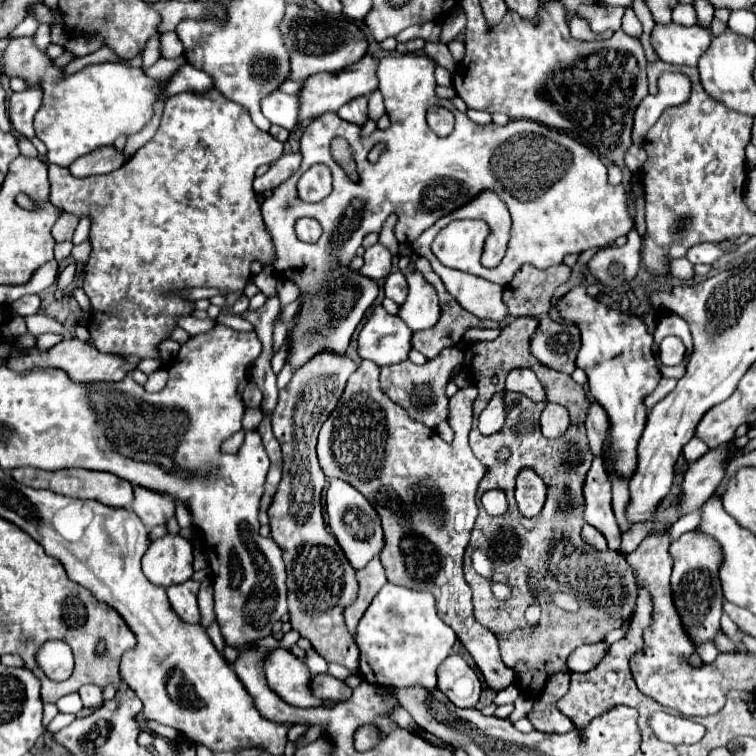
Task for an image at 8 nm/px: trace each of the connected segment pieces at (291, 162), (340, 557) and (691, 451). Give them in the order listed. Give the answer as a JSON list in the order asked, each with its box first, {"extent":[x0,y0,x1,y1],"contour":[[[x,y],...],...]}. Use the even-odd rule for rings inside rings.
[{"extent":[255,153,301,191],"contour":[[[287,153],[287,155],[281,155],[275,163],[271,163],[269,171],[255,179],[255,185],[257,185],[257,191],[271,191],[275,189],[279,183],[287,181],[301,165],[301,155],[299,153]]]},{"extent":[269,349,359,671],"contour":[[[325,349],[295,369],[289,385],[279,391],[273,411],[273,433],[283,449],[283,479],[269,507],[271,537],[283,549],[287,567],[291,625],[301,637],[311,641],[313,649],[325,661],[345,665],[351,671],[359,665],[359,647],[345,627],[343,611],[357,599],[359,585],[355,569],[347,561],[337,539],[325,529],[321,493],[329,481],[317,461],[315,445],[321,425],[335,411],[347,379],[355,369],[357,363],[353,359]]]},{"extent":[683,437,709,463],"contour":[[[693,437],[693,439],[683,447],[683,455],[685,455],[685,459],[687,459],[689,463],[693,463],[693,461],[699,459],[699,457],[703,457],[707,451],[709,451],[709,447],[707,447],[699,437]]]}]

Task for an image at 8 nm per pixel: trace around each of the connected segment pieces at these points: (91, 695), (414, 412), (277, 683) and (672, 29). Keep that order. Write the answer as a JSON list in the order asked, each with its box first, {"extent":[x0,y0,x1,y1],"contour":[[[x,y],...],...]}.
[{"extent":[79,685,103,707],"contour":[[[93,685],[83,687],[83,689],[79,691],[79,695],[81,695],[81,699],[83,699],[83,705],[85,705],[85,707],[101,707],[101,705],[103,705],[101,691],[103,691],[101,687],[93,687]]]},{"extent":[381,347,463,429],"contour":[[[457,347],[443,349],[439,353],[439,357],[427,361],[425,365],[415,365],[407,359],[399,365],[391,365],[391,367],[381,369],[381,391],[393,403],[401,405],[411,419],[415,419],[415,421],[433,429],[441,421],[445,421],[447,415],[449,415],[445,385],[449,383],[449,379],[453,375],[453,369],[457,369],[459,365],[463,365],[463,349],[457,349]]]},{"extent":[265,649,323,707],"contour":[[[275,649],[267,663],[265,675],[269,687],[287,703],[295,707],[321,707],[323,699],[311,691],[311,673],[307,665],[287,649]]]},{"extent":[651,23,711,67],"contour":[[[657,23],[651,31],[651,45],[661,61],[695,67],[699,55],[709,47],[711,33],[699,25],[685,27],[677,23]]]}]

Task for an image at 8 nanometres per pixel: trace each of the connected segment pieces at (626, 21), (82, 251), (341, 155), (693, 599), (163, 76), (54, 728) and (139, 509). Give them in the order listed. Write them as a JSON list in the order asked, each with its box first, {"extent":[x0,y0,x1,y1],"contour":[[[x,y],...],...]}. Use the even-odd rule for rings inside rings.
[{"extent":[623,7,643,39],"contour":[[[627,7],[627,11],[625,11],[625,17],[623,17],[623,31],[625,31],[627,35],[637,37],[637,39],[641,39],[641,35],[643,35],[643,27],[641,27],[641,23],[639,23],[639,19],[635,17],[635,13],[633,13],[631,7]]]},{"extent":[71,239,91,263],"contour":[[[85,239],[83,243],[79,243],[79,245],[75,245],[75,247],[73,247],[73,253],[71,253],[71,257],[73,257],[75,261],[87,263],[87,259],[89,259],[89,253],[91,253],[91,241],[89,241],[89,239]]]},{"extent":[331,139,357,179],"contour":[[[333,139],[331,143],[331,153],[335,157],[335,161],[339,161],[343,165],[343,169],[349,173],[351,179],[357,179],[357,173],[355,173],[355,163],[351,159],[351,149],[347,145],[345,139]]]},{"extent":[671,533,747,651],"contour":[[[685,533],[677,541],[671,543],[671,557],[673,557],[673,575],[671,575],[671,587],[673,587],[673,599],[677,605],[677,611],[683,619],[683,625],[687,627],[687,633],[701,645],[705,639],[715,639],[719,651],[747,651],[745,645],[731,641],[725,633],[719,629],[719,617],[723,613],[723,593],[721,593],[721,581],[719,581],[719,569],[723,563],[723,551],[721,545],[705,533]]]},{"extent":[145,57,185,83],"contour":[[[179,57],[179,59],[159,59],[153,67],[149,67],[149,69],[145,69],[145,73],[153,79],[157,79],[159,83],[165,83],[177,69],[179,69],[179,65],[183,65],[185,63],[185,59],[183,57]]]},{"extent":[47,713,75,733],"contour":[[[59,713],[59,715],[57,715],[57,717],[47,725],[47,731],[57,733],[57,731],[61,731],[63,727],[67,727],[73,719],[75,719],[75,715],[63,715],[63,713]]]},{"extent":[131,485,175,527],"contour":[[[133,485],[133,491],[135,499],[131,503],[131,509],[143,519],[143,523],[147,523],[147,527],[157,527],[175,513],[175,501],[169,495],[139,485]]]}]

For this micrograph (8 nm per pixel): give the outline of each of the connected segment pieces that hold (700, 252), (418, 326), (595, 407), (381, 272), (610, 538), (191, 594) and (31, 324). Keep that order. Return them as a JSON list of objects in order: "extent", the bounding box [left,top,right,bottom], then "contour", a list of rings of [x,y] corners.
[{"extent":[687,243,727,263],"contour":[[[701,243],[701,245],[695,245],[695,247],[691,247],[689,251],[687,251],[687,259],[691,261],[691,263],[713,263],[713,261],[717,261],[721,255],[725,255],[727,251],[723,251],[723,249],[719,249],[715,243]]]},{"extent":[399,271,441,331],"contour":[[[413,271],[407,275],[409,283],[409,295],[405,305],[399,309],[399,317],[407,323],[411,331],[431,329],[441,317],[441,307],[435,289],[419,275],[419,271]]]},{"extent":[585,403,609,455],"contour":[[[591,403],[591,411],[587,413],[585,425],[587,425],[587,439],[591,453],[601,455],[609,431],[609,421],[607,421],[607,413],[603,411],[603,407],[599,407],[599,403]]]},{"extent":[359,243,391,281],"contour":[[[381,243],[365,249],[363,259],[365,259],[365,263],[359,269],[359,273],[363,277],[379,281],[379,279],[385,279],[391,273],[391,253]]]},{"extent":[585,456,621,549],"contour":[[[602,456],[594,457],[593,465],[587,473],[585,503],[585,521],[605,535],[609,549],[619,549],[621,531],[615,523],[615,515],[611,509],[611,483],[607,479]]]},{"extent":[167,579,199,623],"contour":[[[189,579],[185,583],[177,583],[177,585],[171,585],[167,589],[167,595],[169,595],[169,601],[171,601],[171,607],[173,611],[183,617],[187,623],[199,623],[199,607],[197,607],[197,589],[199,589],[199,583]]]},{"extent":[25,313,66,337],"contour":[[[37,313],[37,315],[29,315],[29,317],[25,317],[25,321],[27,321],[27,329],[29,329],[29,333],[35,335],[35,337],[37,337],[37,335],[43,335],[43,333],[60,334],[59,328],[62,329],[61,335],[66,335],[65,328],[59,321],[55,321],[53,317],[47,317],[47,315]]]}]

